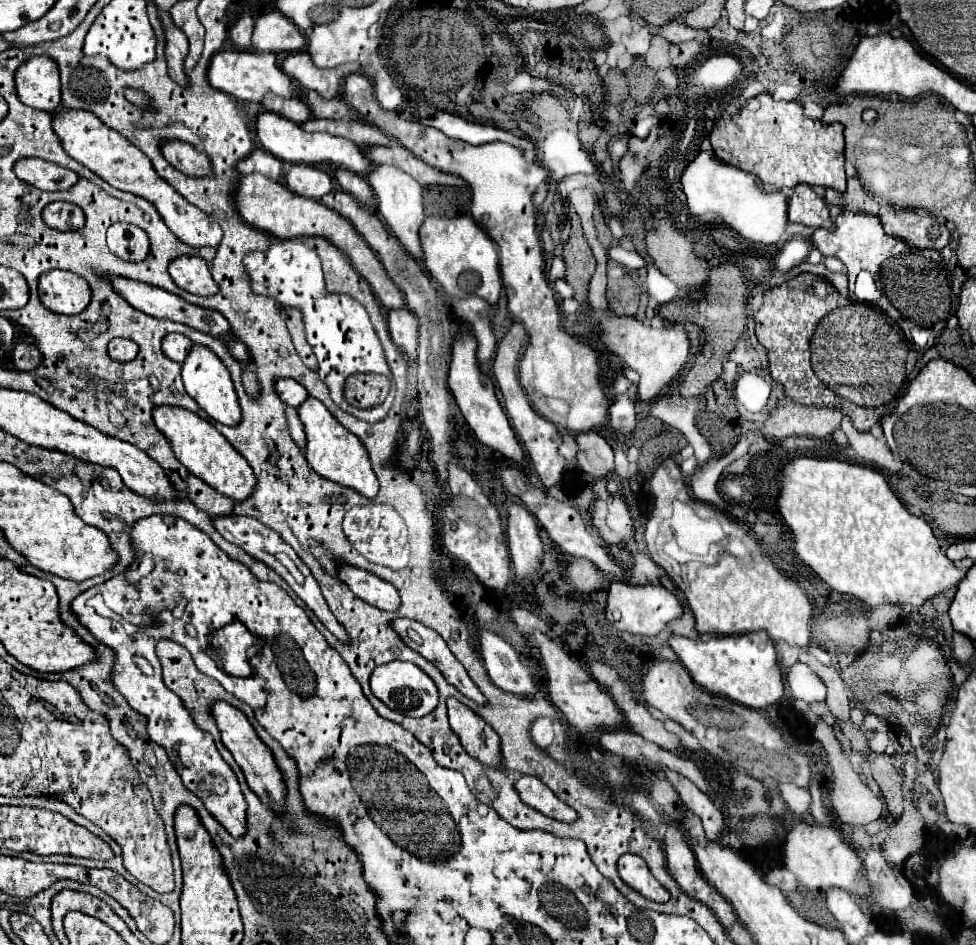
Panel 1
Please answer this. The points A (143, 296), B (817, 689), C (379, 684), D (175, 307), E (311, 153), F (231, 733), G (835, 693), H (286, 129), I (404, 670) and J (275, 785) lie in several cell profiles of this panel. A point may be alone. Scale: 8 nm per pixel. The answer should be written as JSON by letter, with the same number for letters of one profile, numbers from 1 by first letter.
{"A":1,"B":2,"C":3,"D":1,"E":4,"F":5,"G":6,"H":4,"I":3,"J":5}

